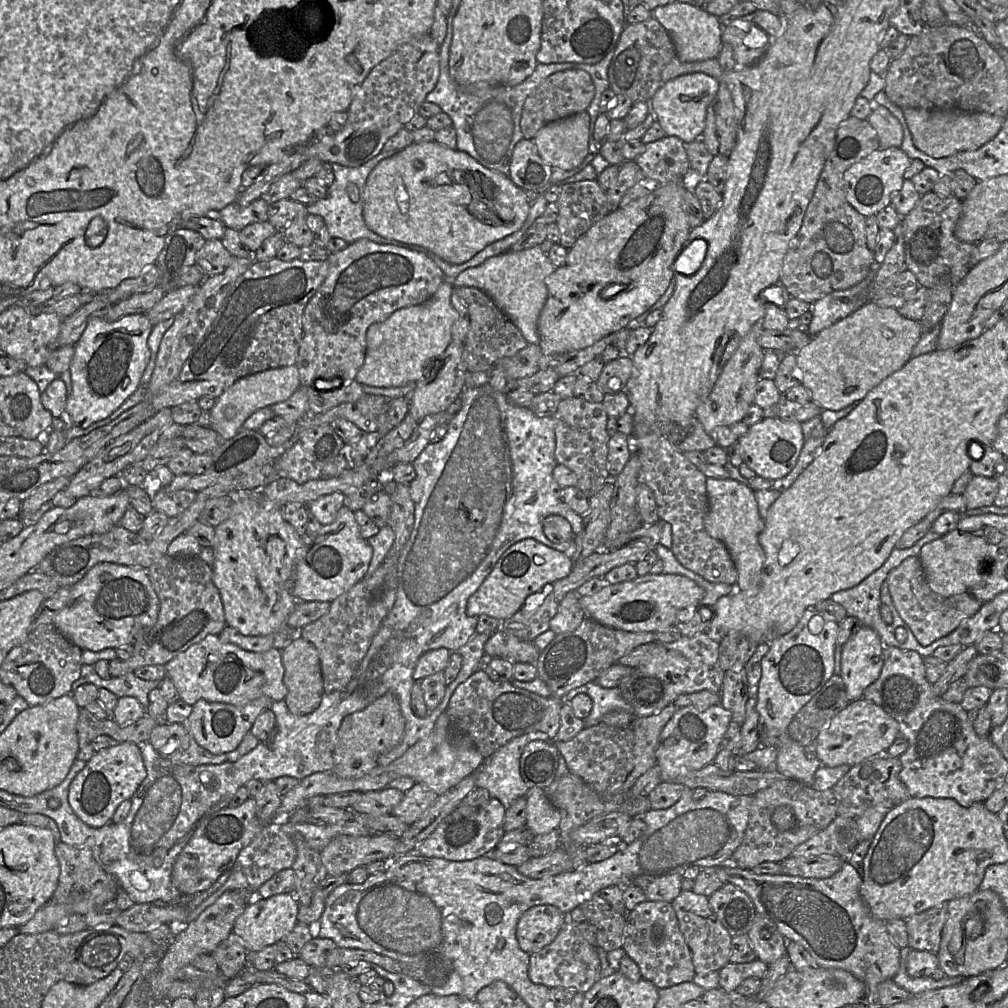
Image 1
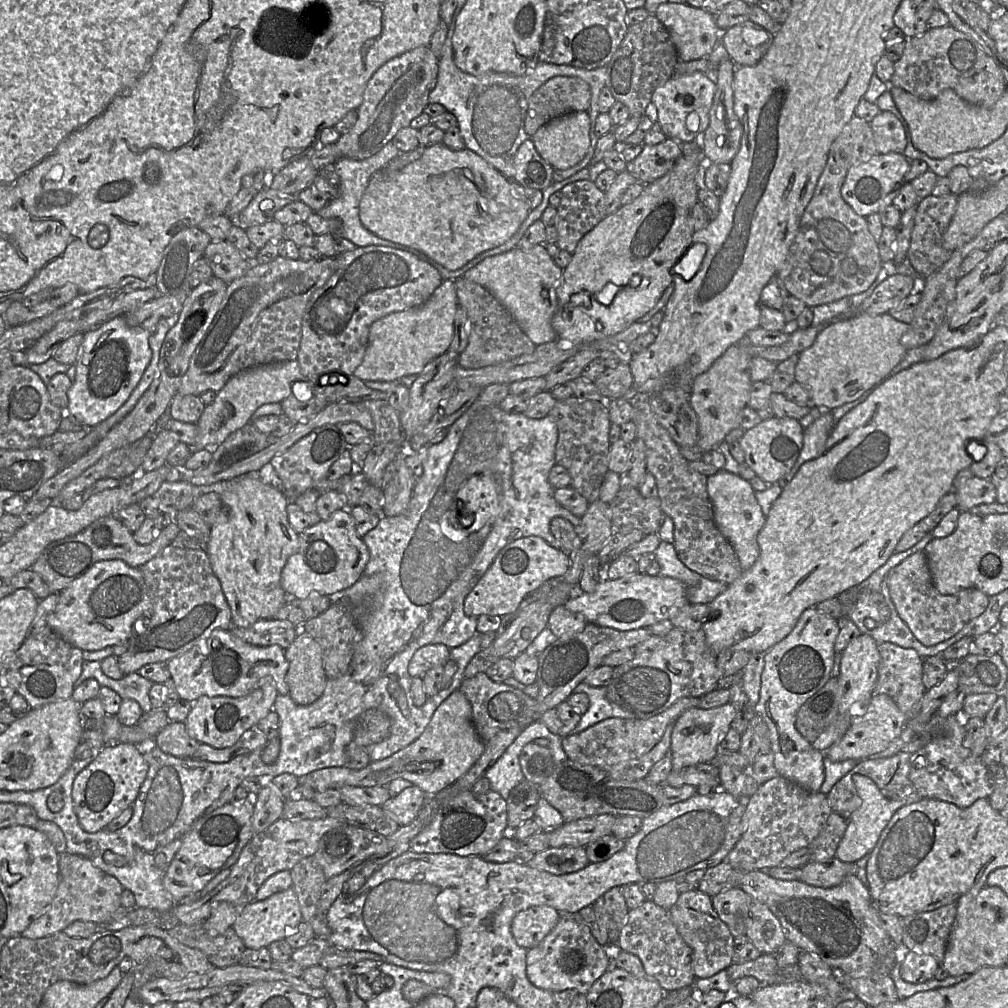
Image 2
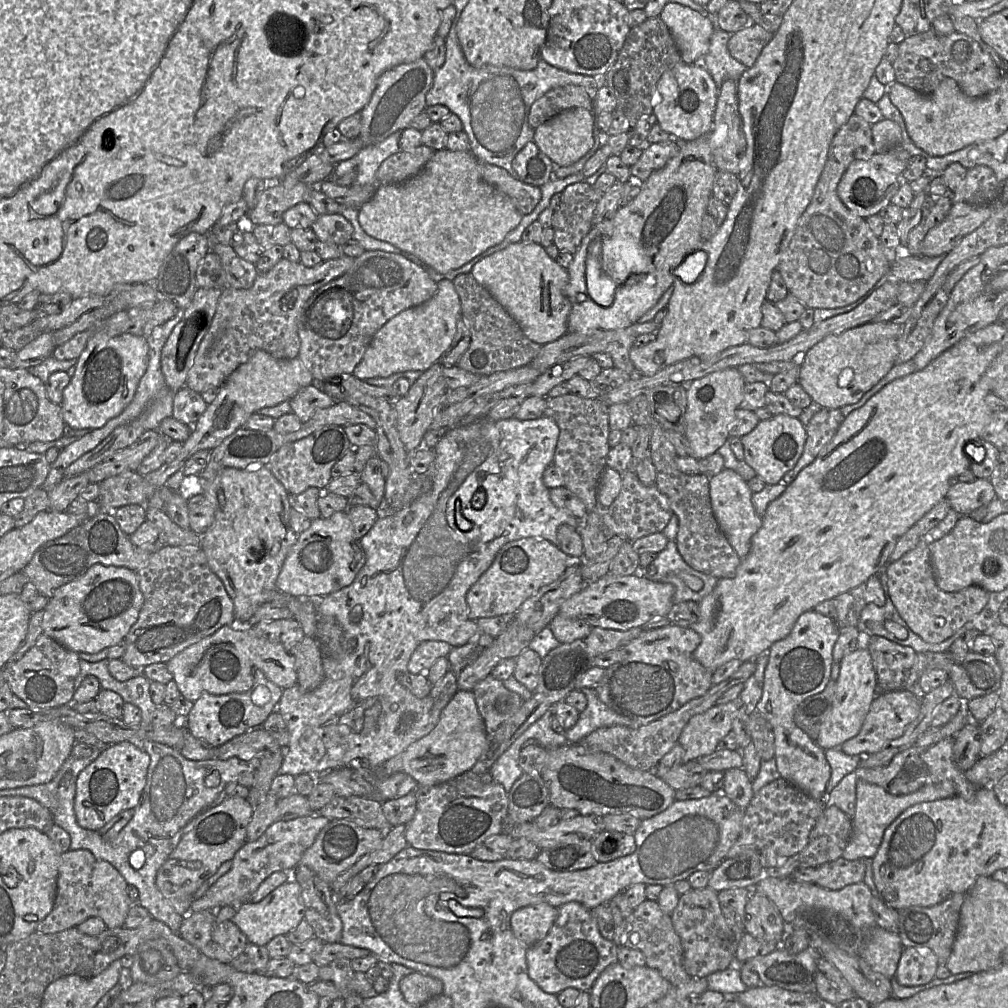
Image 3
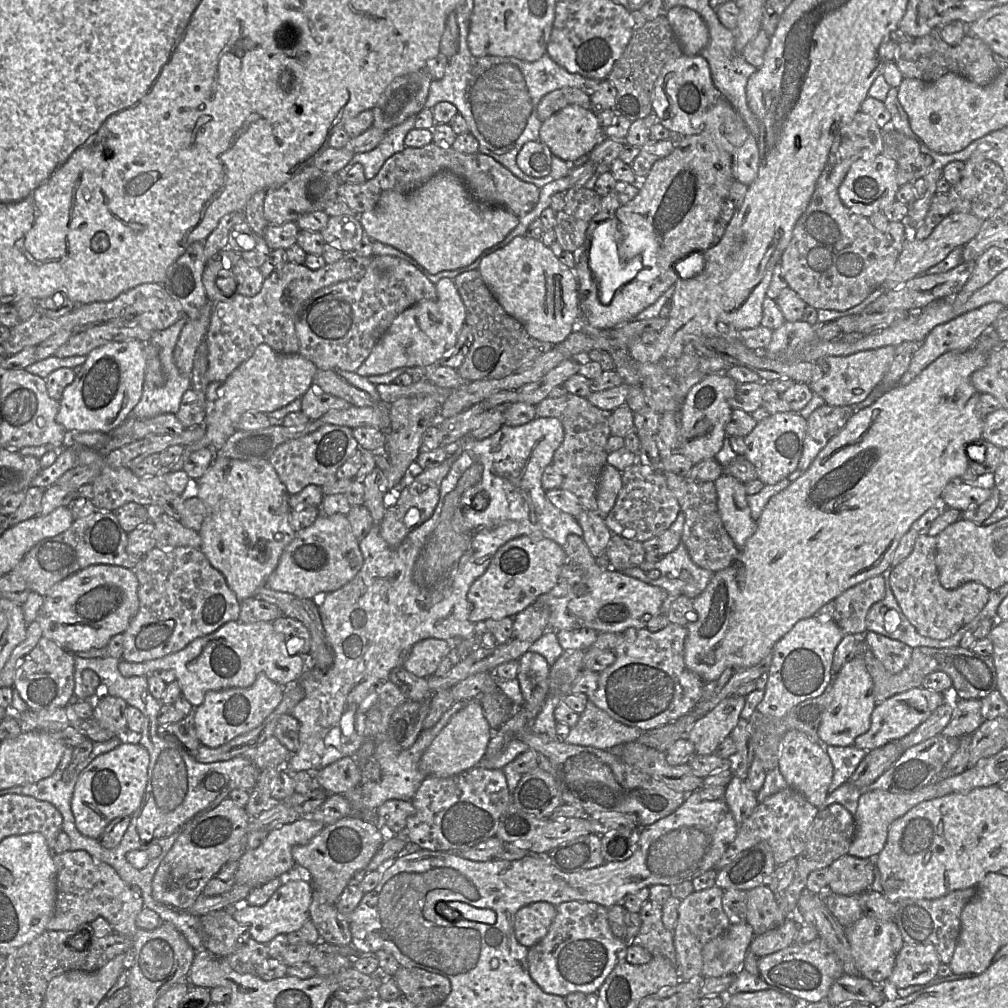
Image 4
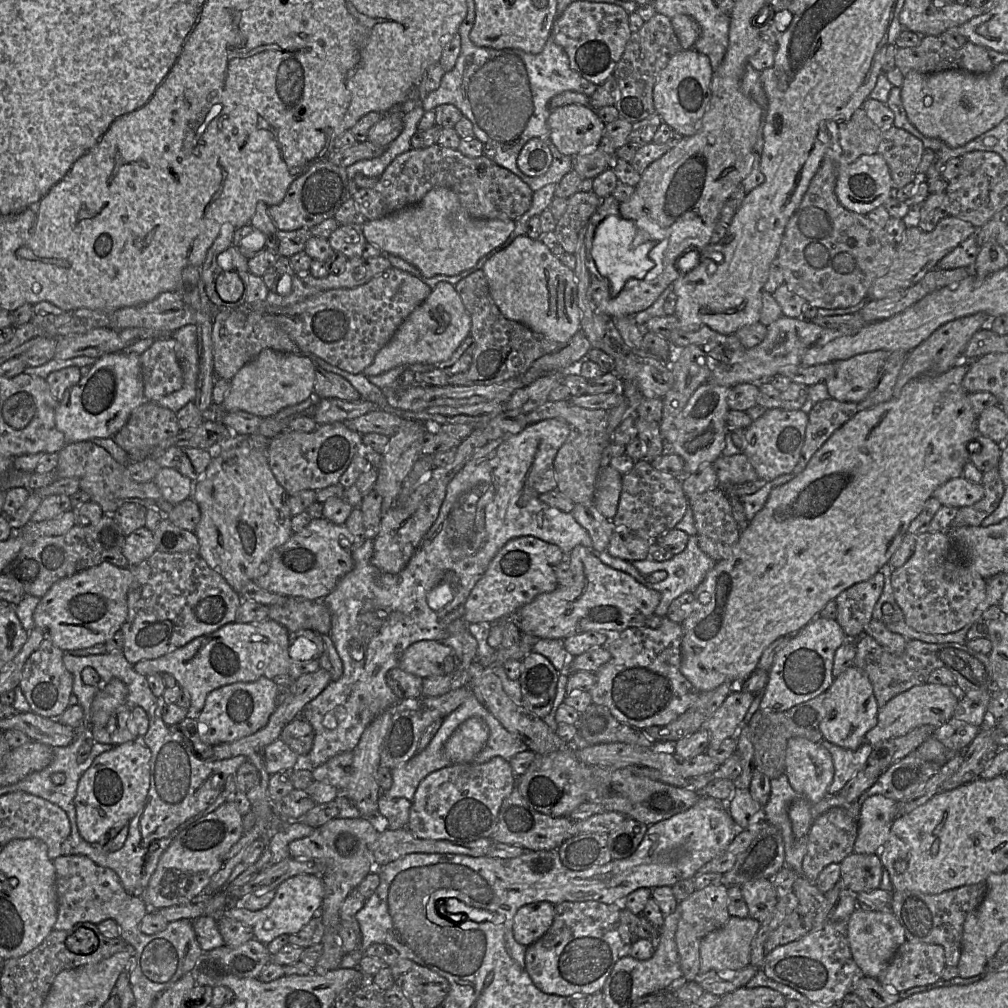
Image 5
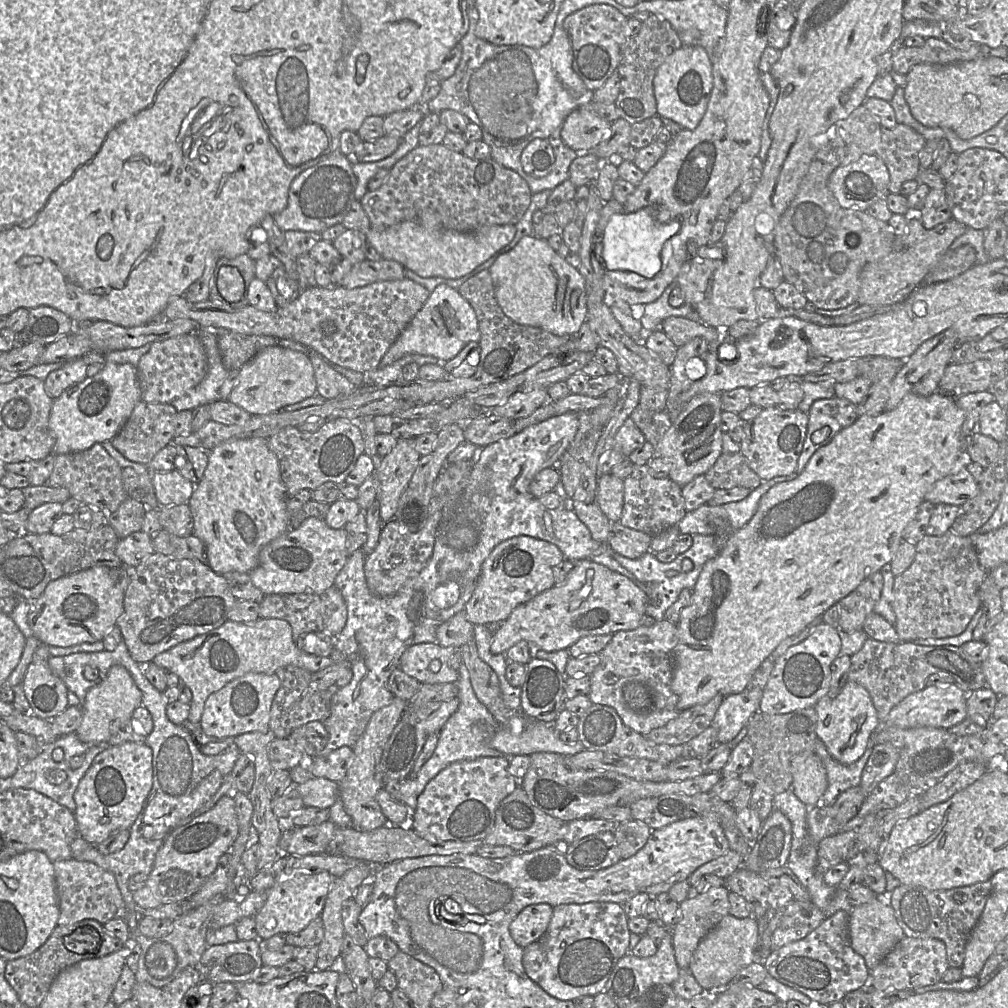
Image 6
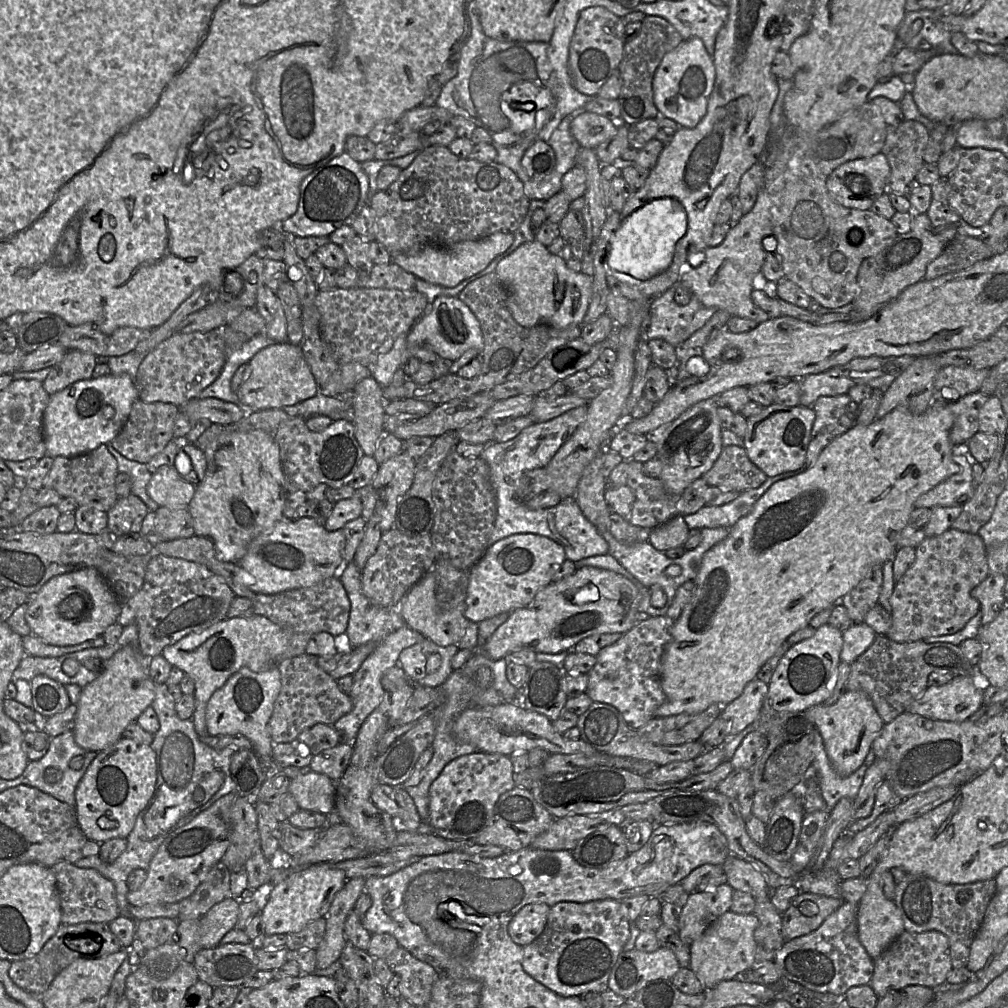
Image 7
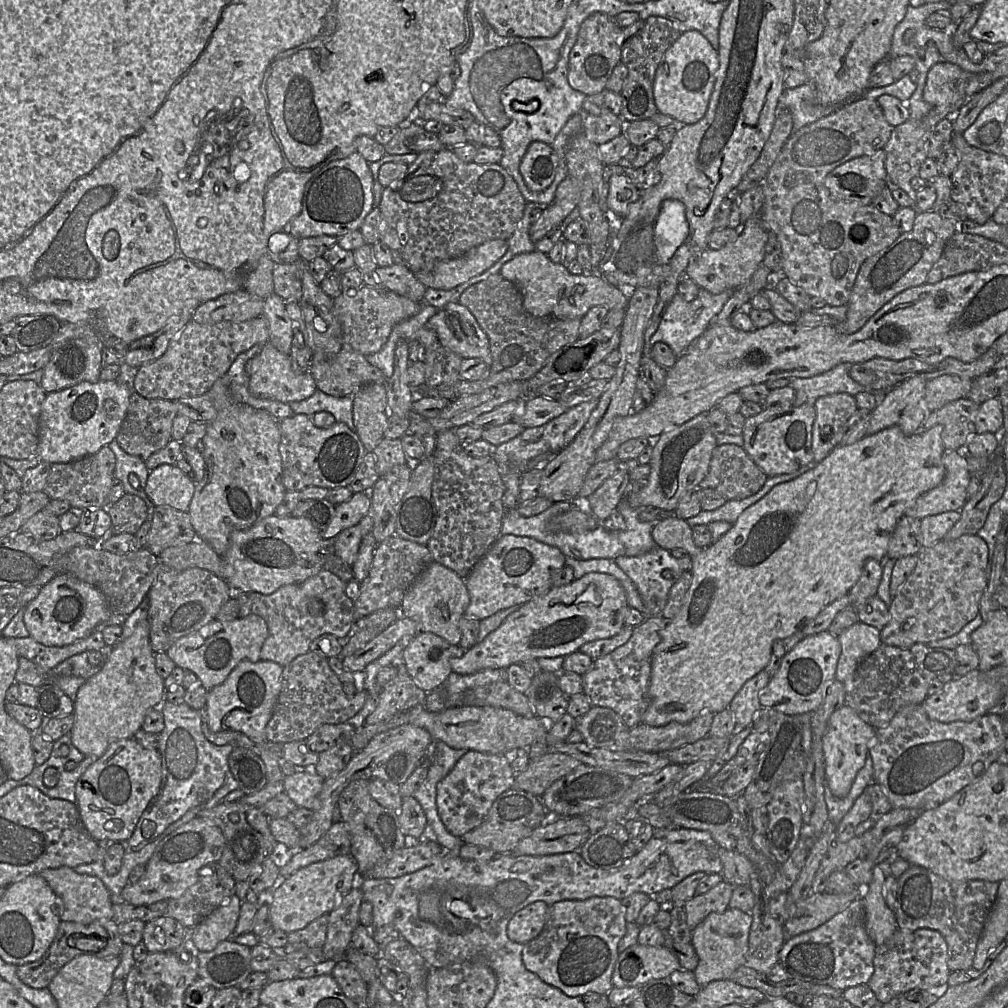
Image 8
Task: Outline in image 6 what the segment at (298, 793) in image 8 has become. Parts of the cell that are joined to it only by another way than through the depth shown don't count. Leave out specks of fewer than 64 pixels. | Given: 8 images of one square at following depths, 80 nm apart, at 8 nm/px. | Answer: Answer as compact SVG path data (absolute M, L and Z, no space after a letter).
M312 777L293 787L298 790L305 807L330 809L339 798L338 784L327 778Z

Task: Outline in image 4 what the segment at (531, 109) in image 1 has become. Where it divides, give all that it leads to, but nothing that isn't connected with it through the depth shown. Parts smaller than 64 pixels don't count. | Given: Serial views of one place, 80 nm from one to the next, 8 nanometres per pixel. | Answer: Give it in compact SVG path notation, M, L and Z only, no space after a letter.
M564 87L546 94L539 102L537 114L543 122L568 105L591 109L590 96L576 87Z

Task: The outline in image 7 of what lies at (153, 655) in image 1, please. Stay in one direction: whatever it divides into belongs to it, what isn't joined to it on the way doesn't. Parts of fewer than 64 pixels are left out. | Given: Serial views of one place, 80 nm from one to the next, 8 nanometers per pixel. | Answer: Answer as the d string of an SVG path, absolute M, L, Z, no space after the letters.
M152 553L143 586L123 602L118 624L135 624L141 654L153 658L185 636L201 633L224 620L235 596L224 578L204 565Z

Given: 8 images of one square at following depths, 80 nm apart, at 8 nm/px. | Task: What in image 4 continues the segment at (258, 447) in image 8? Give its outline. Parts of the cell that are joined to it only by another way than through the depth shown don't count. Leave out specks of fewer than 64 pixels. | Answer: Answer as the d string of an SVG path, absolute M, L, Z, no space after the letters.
M215 458L204 476L201 479L195 480L199 483L199 492L197 497L204 502L207 510L207 515L200 531L198 532L202 539L200 550L205 554L210 564L222 573L228 586L235 593L240 602L247 598L254 597L255 592L260 587L266 586L266 582L269 576L276 569L284 549L296 536L296 532L290 524L290 513L292 509L289 504L290 494L286 486L280 480L274 467L267 460L244 461L232 458Z

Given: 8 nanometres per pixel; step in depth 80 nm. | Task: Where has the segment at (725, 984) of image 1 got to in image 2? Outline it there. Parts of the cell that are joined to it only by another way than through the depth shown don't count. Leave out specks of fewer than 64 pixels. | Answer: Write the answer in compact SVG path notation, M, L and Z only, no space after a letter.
M762 954L754 960L731 964L726 971L733 983L745 976L755 977L761 985L790 983L802 979L797 964L780 968L775 954Z

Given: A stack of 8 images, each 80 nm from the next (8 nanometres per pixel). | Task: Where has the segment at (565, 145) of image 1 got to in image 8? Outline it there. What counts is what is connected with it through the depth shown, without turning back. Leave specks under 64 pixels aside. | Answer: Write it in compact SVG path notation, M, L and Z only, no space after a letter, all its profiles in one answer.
M587 113L583 118L583 132L588 140L600 145L625 133L624 120L614 114L594 115Z

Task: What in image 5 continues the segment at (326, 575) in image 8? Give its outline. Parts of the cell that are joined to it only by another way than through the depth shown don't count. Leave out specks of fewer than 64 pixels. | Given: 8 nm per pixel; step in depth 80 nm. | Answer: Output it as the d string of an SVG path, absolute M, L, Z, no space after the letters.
M288 597L284 604L270 606L268 618L292 633L308 629L321 635L330 635L332 626L331 612L323 600L303 597Z

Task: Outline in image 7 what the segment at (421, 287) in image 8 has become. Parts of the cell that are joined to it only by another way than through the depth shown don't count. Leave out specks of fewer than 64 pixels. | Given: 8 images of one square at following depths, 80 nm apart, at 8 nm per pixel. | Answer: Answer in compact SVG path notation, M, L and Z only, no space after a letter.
M395 263L374 264L369 275L359 277L357 287L413 290L416 276Z

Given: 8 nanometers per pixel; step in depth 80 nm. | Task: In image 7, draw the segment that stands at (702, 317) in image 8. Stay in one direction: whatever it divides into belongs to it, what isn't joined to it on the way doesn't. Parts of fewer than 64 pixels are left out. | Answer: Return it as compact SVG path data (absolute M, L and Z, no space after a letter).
M672 286L649 301L649 315L643 331L647 341L662 339L676 347L701 329L717 311L705 307L694 296L688 304L680 306L674 301L674 293Z

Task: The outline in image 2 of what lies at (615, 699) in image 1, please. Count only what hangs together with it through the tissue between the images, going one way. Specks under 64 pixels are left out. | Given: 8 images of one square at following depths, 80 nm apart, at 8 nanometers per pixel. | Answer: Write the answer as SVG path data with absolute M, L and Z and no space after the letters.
M584 682L573 690L572 694L585 693L589 698L589 708L573 733L579 733L608 718L636 719L635 715L610 702L606 697L606 687L593 687Z

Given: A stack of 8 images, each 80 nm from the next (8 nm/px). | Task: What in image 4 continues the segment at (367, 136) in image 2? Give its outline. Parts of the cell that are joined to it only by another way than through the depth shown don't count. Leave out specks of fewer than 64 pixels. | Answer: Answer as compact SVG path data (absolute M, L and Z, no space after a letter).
M420 70L394 79L383 92L379 101L372 108L373 124L375 128L388 131L403 123L408 117L417 115L427 100L432 79L426 70Z

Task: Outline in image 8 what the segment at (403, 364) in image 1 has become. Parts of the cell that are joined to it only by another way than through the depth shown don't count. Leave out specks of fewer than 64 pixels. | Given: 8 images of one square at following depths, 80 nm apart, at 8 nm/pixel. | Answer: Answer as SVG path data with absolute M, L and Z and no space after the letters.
M459 302L439 309L428 321L440 344L463 359L478 357L490 366L489 340L470 310Z

